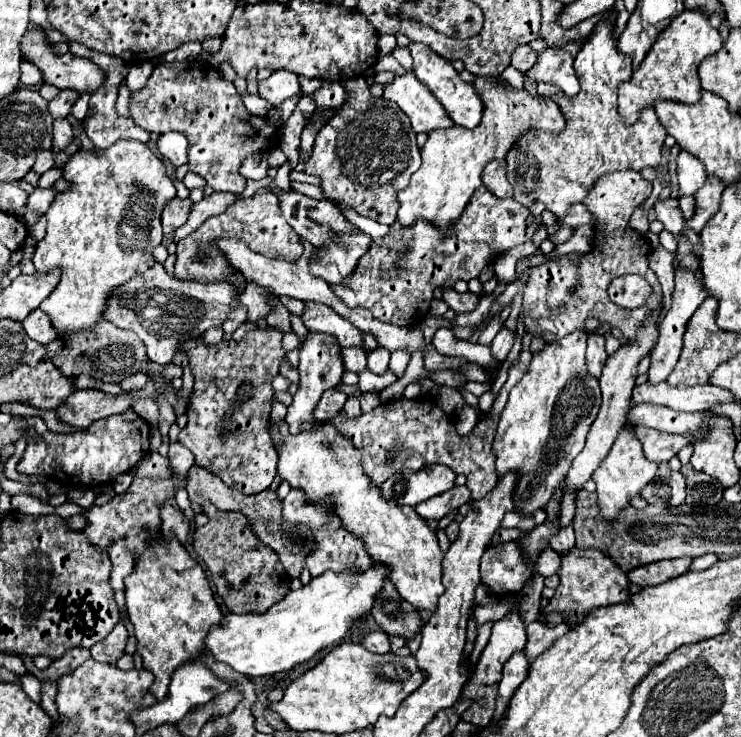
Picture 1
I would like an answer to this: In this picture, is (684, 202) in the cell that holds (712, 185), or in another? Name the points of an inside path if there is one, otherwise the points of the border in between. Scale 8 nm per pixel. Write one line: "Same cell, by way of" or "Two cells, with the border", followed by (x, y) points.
Two cells, with the border (687, 220), (691, 220), (696, 213), (697, 202), (695, 197)

